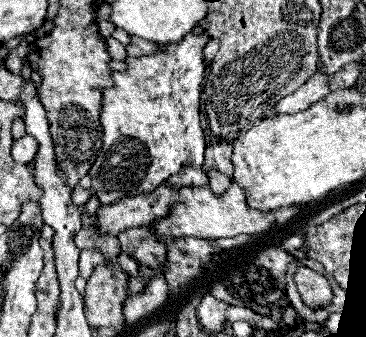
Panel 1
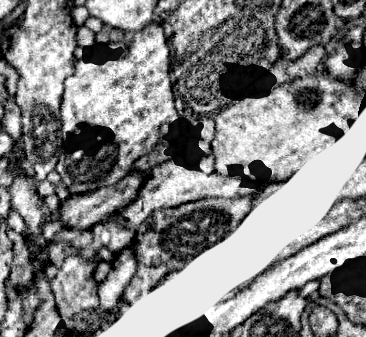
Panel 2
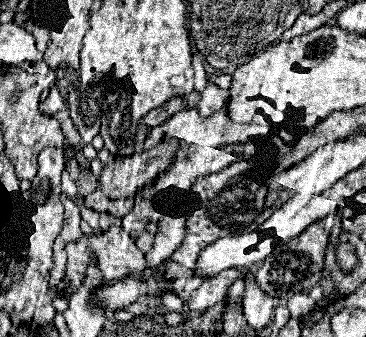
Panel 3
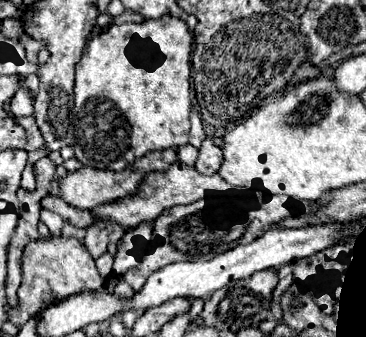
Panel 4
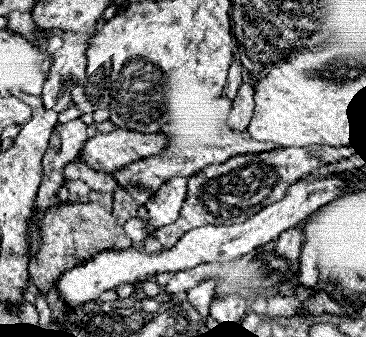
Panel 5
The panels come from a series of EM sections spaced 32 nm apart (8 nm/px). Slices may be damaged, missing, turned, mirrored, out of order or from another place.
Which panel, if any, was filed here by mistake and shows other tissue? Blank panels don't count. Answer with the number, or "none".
none

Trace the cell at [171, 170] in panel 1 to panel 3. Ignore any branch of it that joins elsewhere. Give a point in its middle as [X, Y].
[131, 56]

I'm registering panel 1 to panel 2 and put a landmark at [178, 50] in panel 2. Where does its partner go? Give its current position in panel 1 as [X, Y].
[217, 67]

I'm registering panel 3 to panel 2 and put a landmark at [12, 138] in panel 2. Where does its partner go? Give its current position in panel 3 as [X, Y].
[59, 100]

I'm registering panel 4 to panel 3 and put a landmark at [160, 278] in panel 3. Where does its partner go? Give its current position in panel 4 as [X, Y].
[109, 300]

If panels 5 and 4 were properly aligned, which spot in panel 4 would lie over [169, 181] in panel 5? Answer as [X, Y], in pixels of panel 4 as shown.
[137, 222]

